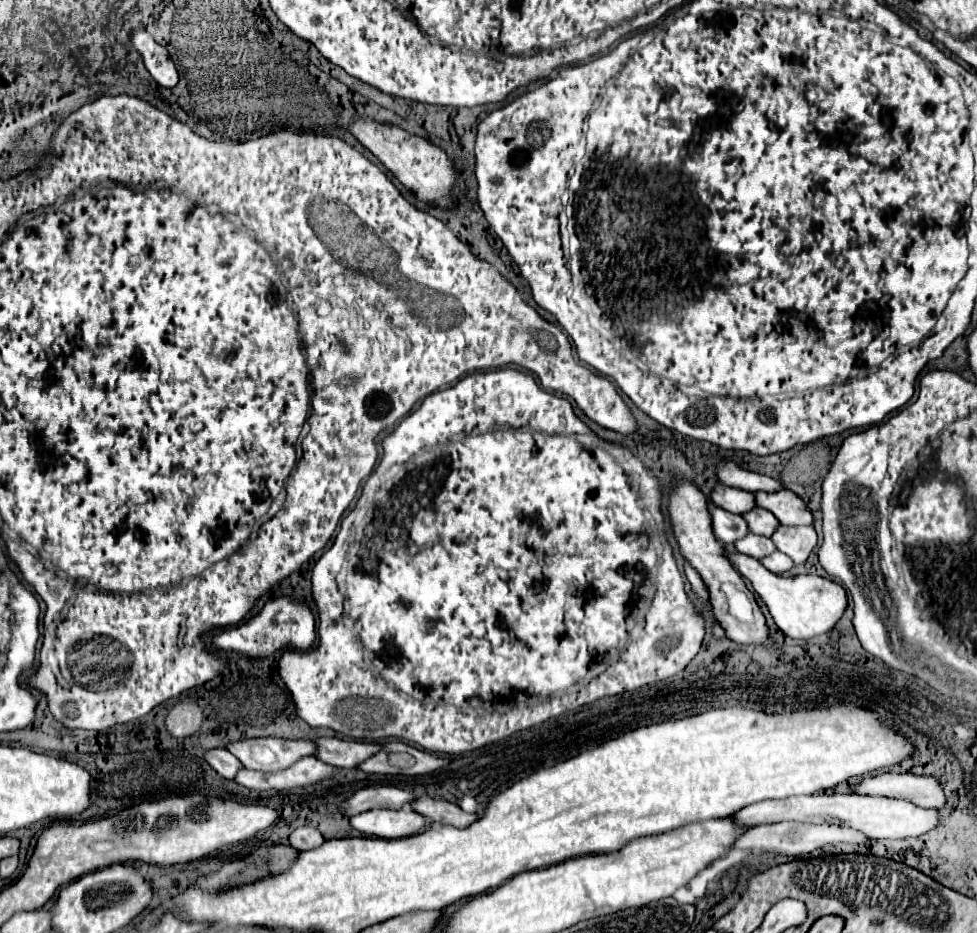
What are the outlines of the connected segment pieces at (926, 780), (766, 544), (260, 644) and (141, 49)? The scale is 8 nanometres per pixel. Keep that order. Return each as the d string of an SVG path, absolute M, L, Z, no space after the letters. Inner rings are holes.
M882 773L876 777L866 777L856 793L864 795L880 795L880 797L900 797L906 801L914 801L922 807L942 809L946 805L946 793L938 779L926 775L912 773Z
M748 533L742 541L736 541L734 547L736 547L740 553L744 553L744 555L748 555L748 557L754 557L754 559L758 559L758 561L776 551L776 545L774 545L772 539L768 539L768 537L758 537L758 535L754 535L754 533Z
M278 597L278 599L270 599L262 611L252 617L246 625L240 627L226 627L224 631L216 631L214 633L214 647L224 649L224 651L238 651L246 657L254 657L254 659L262 659L262 657L270 657L274 651L280 649L298 649L298 651L306 651L312 647L316 639L316 621L312 611L302 605L302 603L292 603L288 597Z
M138 29L132 33L132 45L142 55L150 75L162 87L174 87L178 83L178 71L170 59L170 53L166 51L166 47L158 45L146 29Z

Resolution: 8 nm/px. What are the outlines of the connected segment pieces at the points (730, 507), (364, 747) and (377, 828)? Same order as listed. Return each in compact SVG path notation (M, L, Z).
M718 483L714 487L712 501L716 507L722 507L722 509L726 509L730 513L738 513L738 515L744 515L756 507L754 493L748 493L748 491L736 489L736 487L728 487L722 483Z
M322 737L316 741L314 757L320 761L326 761L332 767L356 767L360 761L368 759L378 749L380 749L378 743Z
M372 809L348 819L350 827L382 839L402 839L422 831L424 817L412 809Z

